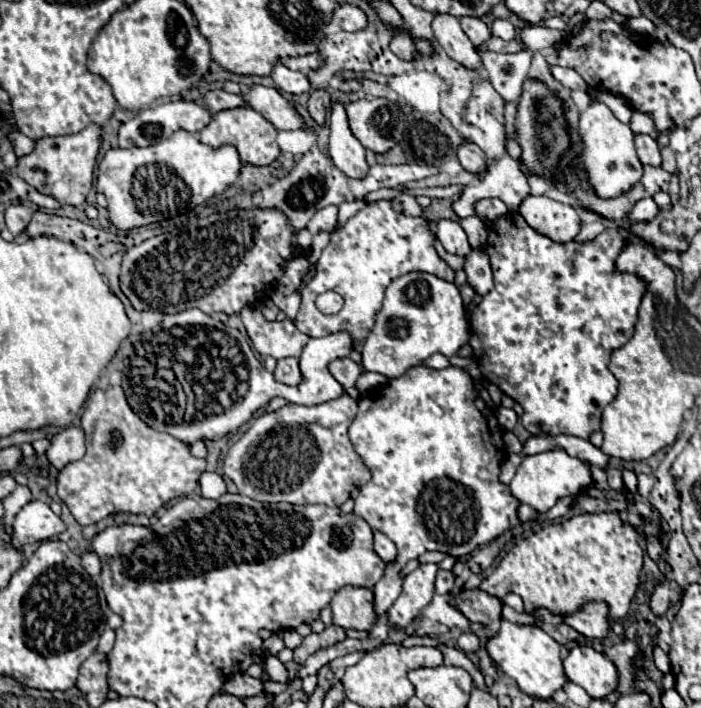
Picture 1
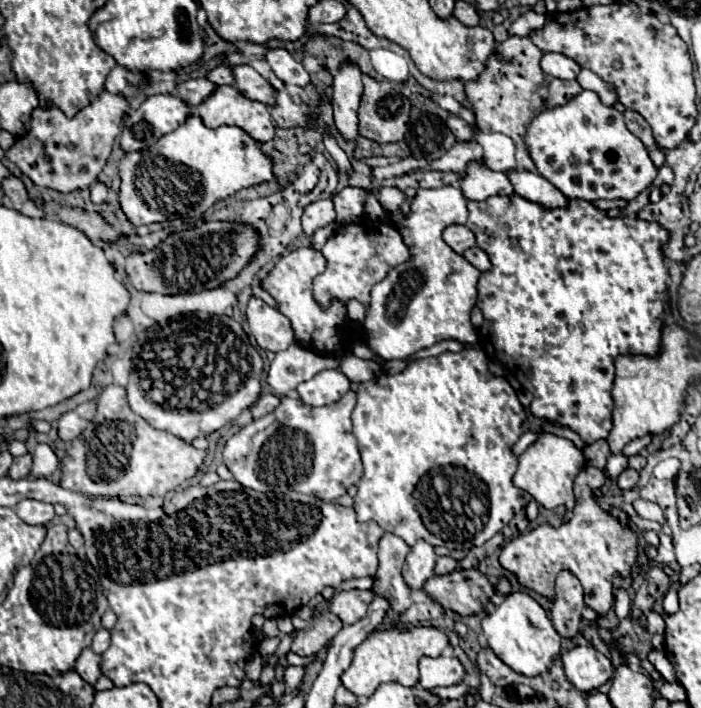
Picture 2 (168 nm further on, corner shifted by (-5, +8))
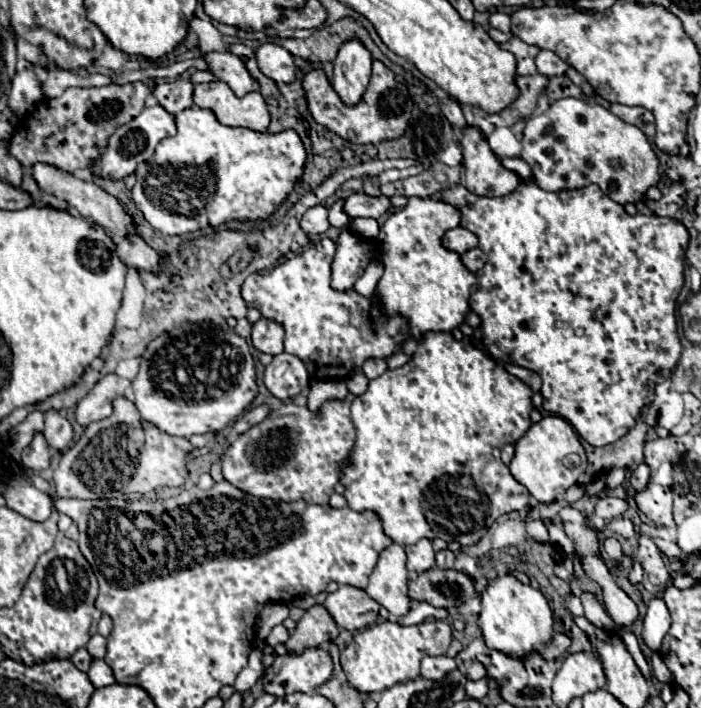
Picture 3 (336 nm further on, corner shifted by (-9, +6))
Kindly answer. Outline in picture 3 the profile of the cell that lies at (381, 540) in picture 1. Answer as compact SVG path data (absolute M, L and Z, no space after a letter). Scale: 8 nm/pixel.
M393 542L379 554L377 566L369 576L369 586L365 588L365 592L385 606L391 616L409 612L413 602L409 596L409 574L405 562L405 548Z

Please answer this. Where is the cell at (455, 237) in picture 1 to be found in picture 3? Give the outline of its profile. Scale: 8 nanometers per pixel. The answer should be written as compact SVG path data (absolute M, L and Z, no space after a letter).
M457 226L457 228L445 232L443 244L445 244L449 250L457 252L457 254L465 254L467 250L475 248L475 246L479 244L479 240L477 240L477 236L475 236L473 232L465 230L463 226Z

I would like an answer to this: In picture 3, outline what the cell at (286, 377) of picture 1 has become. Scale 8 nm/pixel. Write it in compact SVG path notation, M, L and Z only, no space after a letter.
M277 354L273 356L273 362L265 368L265 386L267 390L279 398L289 400L303 392L307 388L307 382L311 380L307 366L301 358L293 354Z

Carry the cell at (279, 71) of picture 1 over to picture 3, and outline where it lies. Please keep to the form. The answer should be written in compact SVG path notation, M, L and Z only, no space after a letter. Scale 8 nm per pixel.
M263 44L263 46L259 46L255 56L257 56L261 72L267 78L275 80L277 84L279 82L285 82L285 84L295 82L297 66L293 62L291 52L287 52L285 48L281 48L277 44Z

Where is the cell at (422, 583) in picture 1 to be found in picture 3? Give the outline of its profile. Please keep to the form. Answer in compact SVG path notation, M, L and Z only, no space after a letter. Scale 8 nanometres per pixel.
M423 538L413 546L405 546L407 552L407 570L411 574L423 574L435 566L435 552L431 546L431 540Z

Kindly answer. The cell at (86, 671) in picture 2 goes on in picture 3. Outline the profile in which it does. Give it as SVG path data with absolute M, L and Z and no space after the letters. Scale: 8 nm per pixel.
M81 648L81 650L77 650L77 654L73 654L73 658L71 658L71 662L81 670L81 672L89 672L89 666L91 666L91 656L89 656L89 652L85 650L85 648Z

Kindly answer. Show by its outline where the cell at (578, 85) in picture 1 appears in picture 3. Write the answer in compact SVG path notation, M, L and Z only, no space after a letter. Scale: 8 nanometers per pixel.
M541 50L535 58L535 64L537 64L537 70L539 74L551 78L551 76L565 76L567 70L571 68L565 60L561 60L557 54L553 54L551 50Z

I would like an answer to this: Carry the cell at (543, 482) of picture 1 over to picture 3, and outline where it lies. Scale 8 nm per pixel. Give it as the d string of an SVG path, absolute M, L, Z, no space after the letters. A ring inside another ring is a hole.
M545 416L541 422L533 424L527 434L515 444L515 458L509 464L513 478L523 484L531 496L543 504L553 504L559 496L563 496L567 492L569 486L577 484L581 474L585 474L587 468L587 458L585 458L585 450L579 442L577 432L573 430L573 426L559 418L559 416ZM569 454L577 454L581 458L581 464L575 468L567 468L563 464L565 456Z

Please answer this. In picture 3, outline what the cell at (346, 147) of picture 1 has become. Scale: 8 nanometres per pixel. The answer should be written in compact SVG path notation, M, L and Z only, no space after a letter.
M349 40L341 46L333 72L333 90L339 94L343 104L355 106L361 96L365 94L365 88L369 84L371 76L371 54L359 40Z

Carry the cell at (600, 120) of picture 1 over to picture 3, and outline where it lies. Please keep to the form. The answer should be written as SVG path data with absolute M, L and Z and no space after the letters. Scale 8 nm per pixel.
M581 98L557 100L543 116L531 116L527 120L523 134L525 134L523 160L531 166L537 186L541 186L543 190L561 192L561 190L577 190L589 184L597 184L601 192L613 198L615 202L635 204L645 196L645 192L651 186L657 186L659 182L659 162L645 134L591 100L581 100Z

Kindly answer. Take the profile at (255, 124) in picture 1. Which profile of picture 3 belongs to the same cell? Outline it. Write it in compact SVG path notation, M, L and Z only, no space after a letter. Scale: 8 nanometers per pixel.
M225 82L197 84L195 104L199 108L211 110L217 120L225 126L243 126L255 132L267 132L269 128L269 108L259 92L237 98Z

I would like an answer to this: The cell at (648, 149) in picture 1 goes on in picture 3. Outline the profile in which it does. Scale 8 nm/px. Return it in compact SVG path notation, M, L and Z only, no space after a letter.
M611 104L609 110L613 114L617 114L623 122L637 126L649 140L655 138L655 120L649 110L645 110L641 106L623 106L623 104Z

